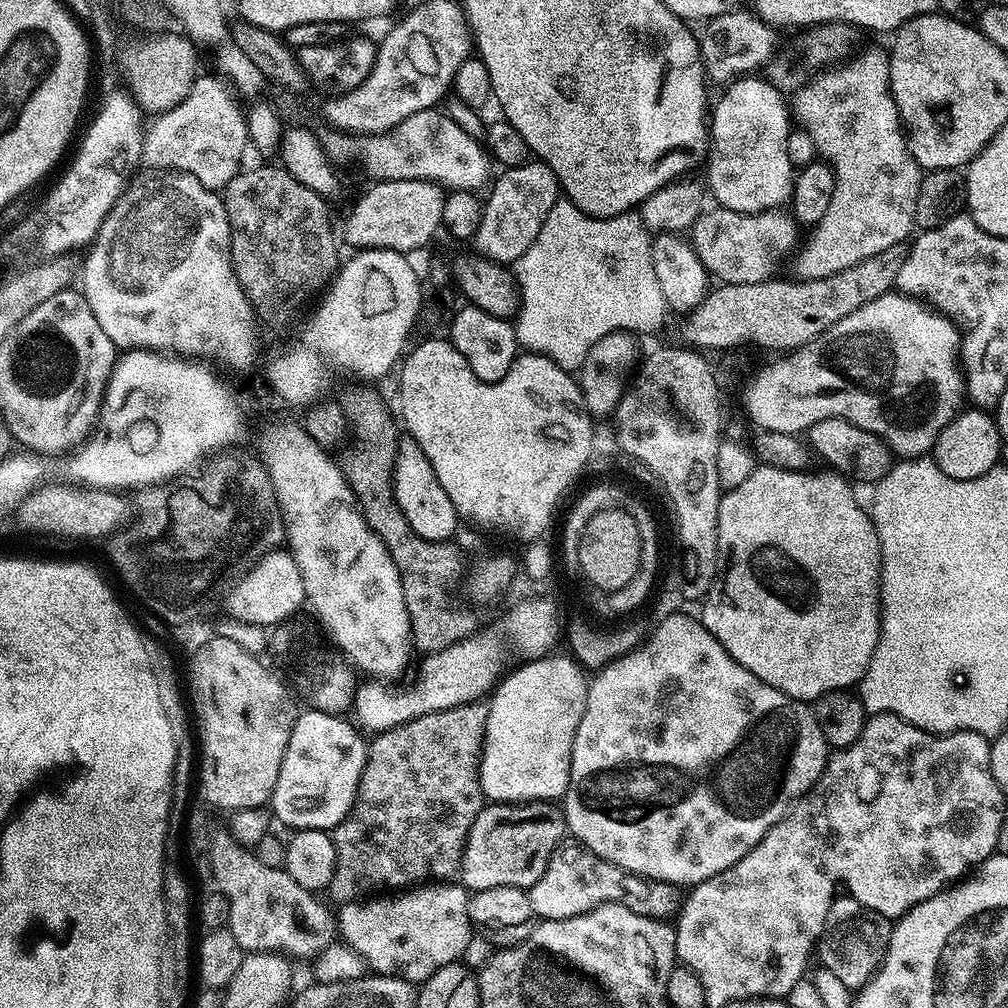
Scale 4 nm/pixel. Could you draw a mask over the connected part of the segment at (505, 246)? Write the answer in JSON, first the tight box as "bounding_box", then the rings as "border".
{"bounding_box":[474,158,562,266],"border":[[[535,158],[522,166],[505,168],[499,174],[501,176],[497,180],[495,177],[487,189],[488,200],[486,196],[482,222],[476,231],[474,244],[480,247],[477,248],[479,255],[512,266],[518,258],[522,258],[522,254],[526,254],[526,250],[530,250],[534,238],[538,238],[538,230],[542,230],[542,222],[546,222],[546,214],[554,210],[562,193],[554,170]]]}

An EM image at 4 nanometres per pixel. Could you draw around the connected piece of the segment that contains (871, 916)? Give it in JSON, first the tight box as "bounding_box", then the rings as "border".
{"bounding_box":[818,895,893,990],"border":[[[841,895],[833,899],[830,910],[826,914],[824,929],[818,941],[818,960],[820,956],[825,970],[842,987],[859,990],[876,973],[884,960],[892,926],[893,921],[889,917],[862,906],[862,902],[858,902],[853,896]]]}

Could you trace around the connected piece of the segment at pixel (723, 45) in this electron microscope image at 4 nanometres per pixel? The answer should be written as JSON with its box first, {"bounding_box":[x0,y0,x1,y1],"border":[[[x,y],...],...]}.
{"bounding_box":[699,8,777,86],"border":[[[744,8],[709,19],[704,27],[706,28],[699,37],[700,59],[705,77],[711,83],[714,81],[720,84],[719,86],[757,71],[756,68],[764,65],[776,50],[777,29],[753,11],[744,11]]]}

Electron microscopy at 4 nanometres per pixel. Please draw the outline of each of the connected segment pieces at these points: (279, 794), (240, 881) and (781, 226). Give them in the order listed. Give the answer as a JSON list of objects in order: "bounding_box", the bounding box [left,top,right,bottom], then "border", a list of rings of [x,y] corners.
[{"bounding_box":[270,711,368,830],"border":[[[301,711],[294,722],[294,730],[290,730],[290,742],[286,742],[282,770],[278,770],[278,782],[272,791],[270,811],[288,830],[331,830],[348,817],[352,803],[356,801],[360,775],[368,761],[368,744],[351,723],[348,725],[344,721],[343,715],[309,711]]]},{"bounding_box":[209,850,337,960],"border":[[[252,850],[244,860],[228,860],[228,864],[211,853],[209,858],[210,862],[216,860],[211,879],[216,880],[215,887],[229,902],[227,929],[238,938],[238,946],[245,953],[275,952],[304,960],[307,956],[319,957],[329,946],[328,932],[337,931],[337,917],[320,898],[298,886],[283,867],[264,866]]]},{"bounding_box":[690,206,797,284],"border":[[[719,206],[713,209],[700,215],[690,229],[696,253],[709,273],[725,284],[761,284],[773,279],[783,258],[797,247],[797,221],[779,209],[769,212],[735,212]]]}]

